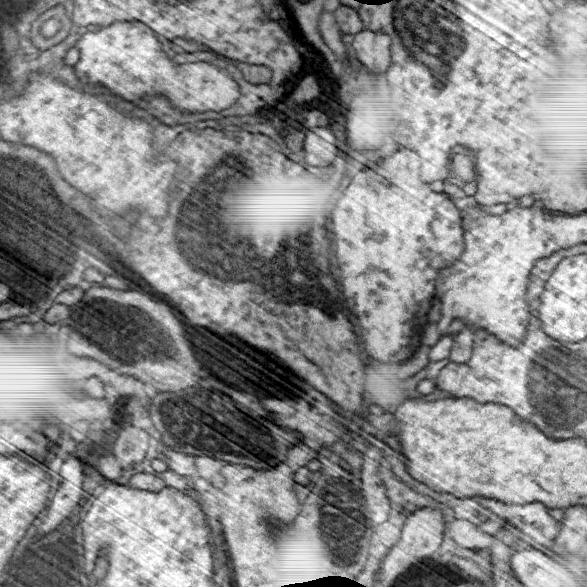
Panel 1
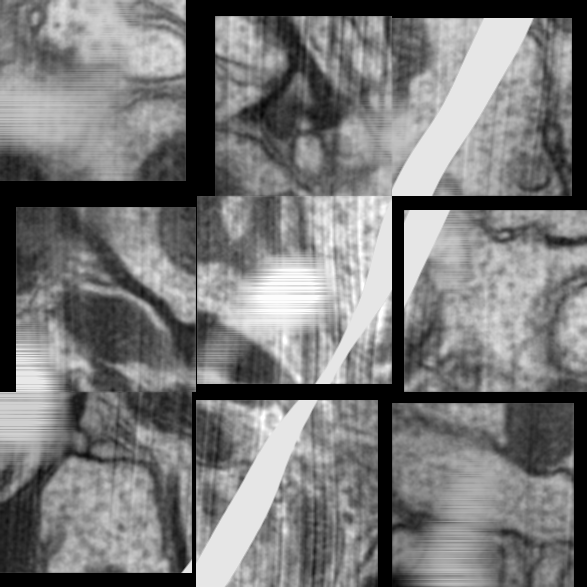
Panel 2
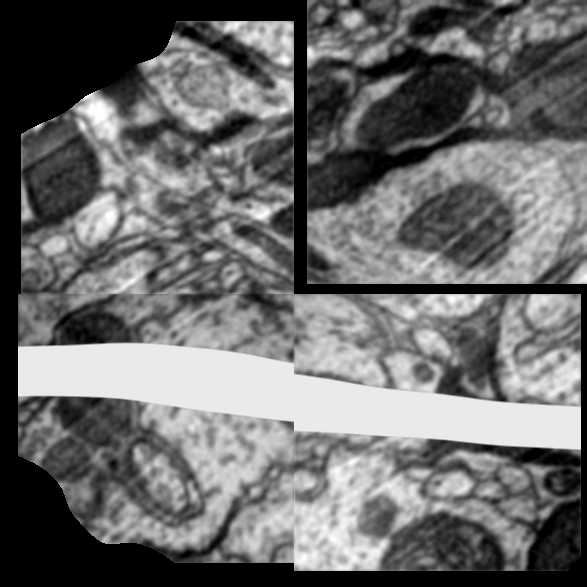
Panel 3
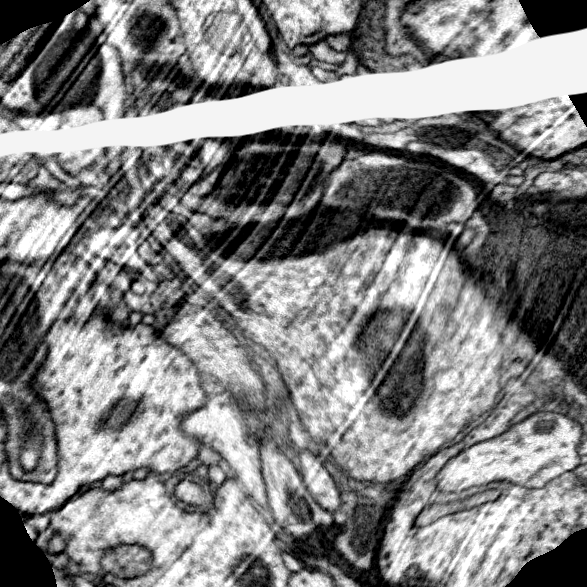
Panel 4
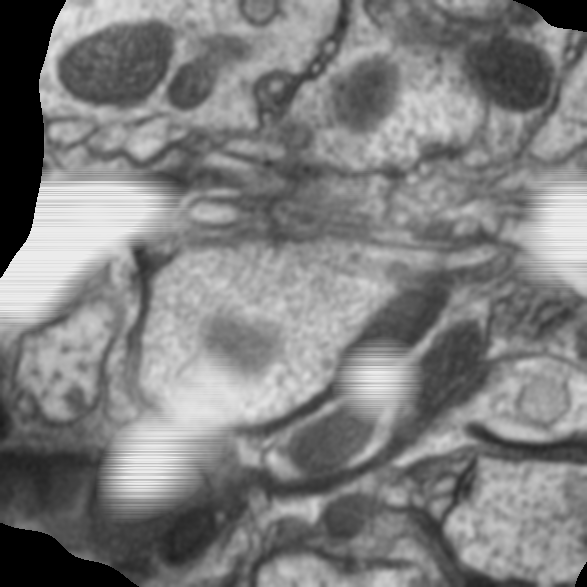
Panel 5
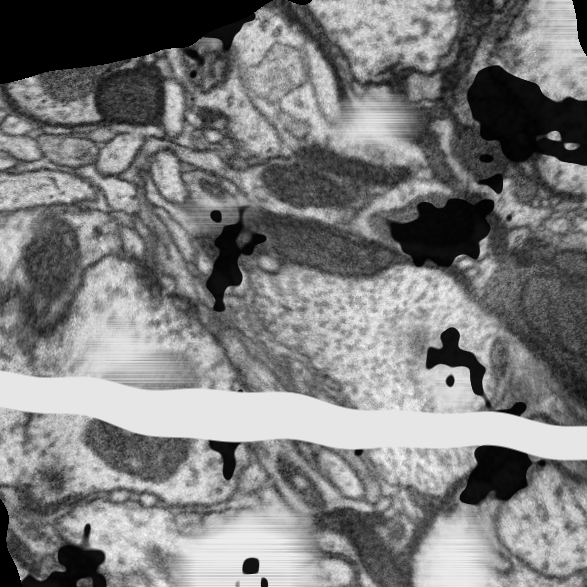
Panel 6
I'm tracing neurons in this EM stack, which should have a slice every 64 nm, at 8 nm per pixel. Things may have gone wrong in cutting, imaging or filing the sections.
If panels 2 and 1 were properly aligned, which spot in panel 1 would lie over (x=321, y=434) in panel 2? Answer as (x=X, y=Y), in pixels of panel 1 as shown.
(x=353, y=422)

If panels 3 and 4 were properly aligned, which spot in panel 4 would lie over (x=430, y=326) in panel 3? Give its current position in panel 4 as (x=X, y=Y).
(x=329, y=469)

